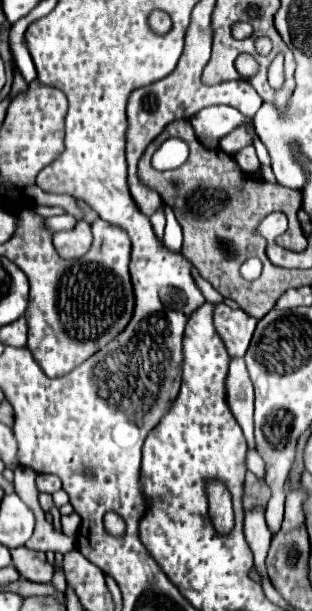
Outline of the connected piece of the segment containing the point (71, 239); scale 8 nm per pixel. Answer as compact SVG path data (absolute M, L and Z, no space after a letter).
M77 220L75 228L55 232L53 244L61 258L79 258L91 246L91 226L85 220Z

